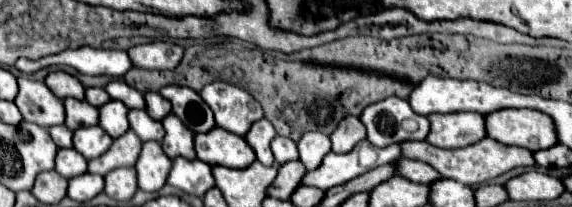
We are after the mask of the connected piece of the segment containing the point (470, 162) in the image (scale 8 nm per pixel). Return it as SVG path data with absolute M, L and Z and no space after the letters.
M483 138L479 144L471 144L471 146L465 146L465 148L455 148L455 150L437 148L437 146L431 146L429 142L425 142L425 140L423 142L403 142L401 144L401 156L403 158L415 158L419 162L431 164L431 168L435 168L443 178L457 180L465 186L483 184L487 180L493 180L495 176L509 172L511 168L517 168L517 166L529 166L529 168L535 166L531 150L517 148L517 146L505 146L505 144L499 144L493 138Z

